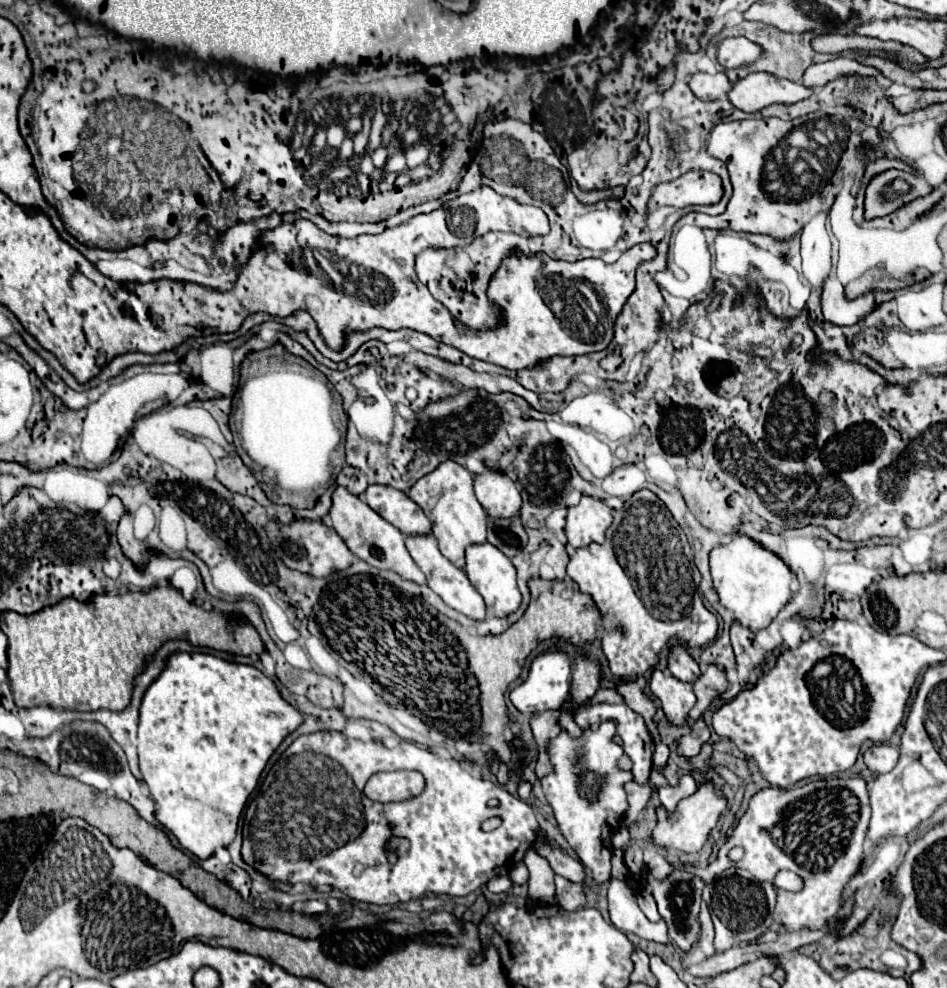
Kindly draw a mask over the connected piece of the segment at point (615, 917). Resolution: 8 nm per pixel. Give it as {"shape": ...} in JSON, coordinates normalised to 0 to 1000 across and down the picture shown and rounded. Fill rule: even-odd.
{"shape":[[[646,889],[642,893],[642,921],[644,921],[646,935],[657,943],[669,943],[676,949],[699,953],[699,955],[707,951],[703,933],[701,931],[686,933],[676,921],[676,917],[672,915],[669,901],[659,891]]]}

